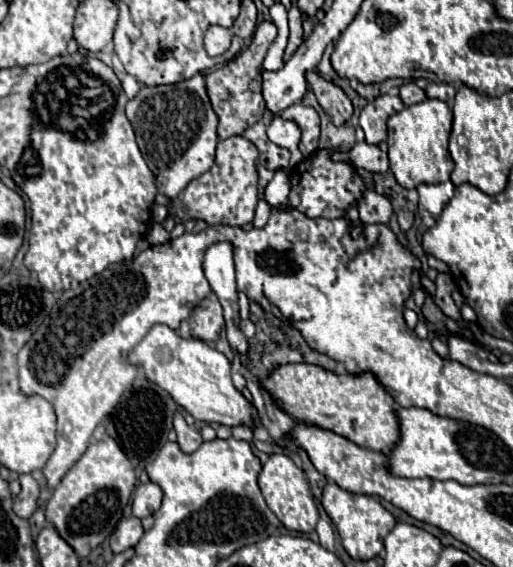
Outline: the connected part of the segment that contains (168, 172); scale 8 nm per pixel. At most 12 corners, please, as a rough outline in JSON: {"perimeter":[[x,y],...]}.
{"perimeter":[[204,73],[126,105],[158,189],[174,201],[214,161]]}

